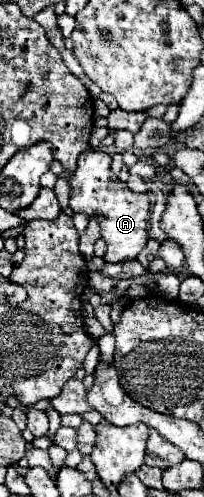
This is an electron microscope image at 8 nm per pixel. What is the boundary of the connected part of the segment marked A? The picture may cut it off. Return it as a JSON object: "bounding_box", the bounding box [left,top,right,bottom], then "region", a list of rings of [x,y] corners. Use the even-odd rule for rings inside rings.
{"bounding_box":[68,151,150,261],"region":[[[84,151],[78,157],[78,169],[68,177],[70,181],[70,207],[72,211],[86,213],[86,215],[104,215],[104,221],[100,223],[102,227],[102,239],[106,241],[108,249],[104,259],[106,261],[128,261],[134,259],[146,245],[148,241],[148,215],[150,215],[150,197],[146,193],[132,193],[126,183],[112,179],[110,173],[110,155],[104,151]]]}

